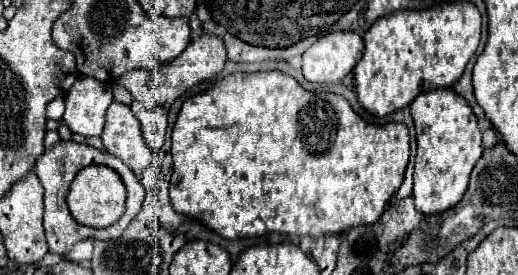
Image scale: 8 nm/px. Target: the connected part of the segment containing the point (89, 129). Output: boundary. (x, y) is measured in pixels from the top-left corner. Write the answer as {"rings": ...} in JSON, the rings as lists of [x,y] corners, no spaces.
{"rings":[[[78,77],[72,89],[64,95],[64,123],[72,133],[84,137],[100,137],[104,129],[104,115],[113,101],[113,94],[106,83],[94,77]]]}

